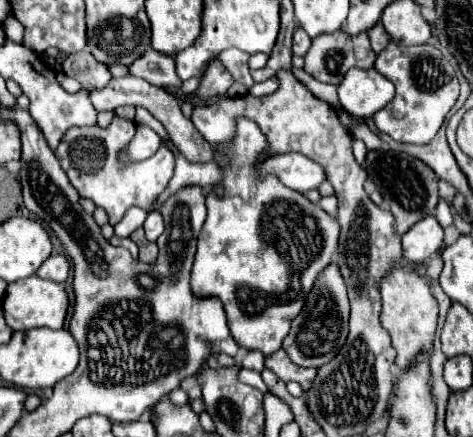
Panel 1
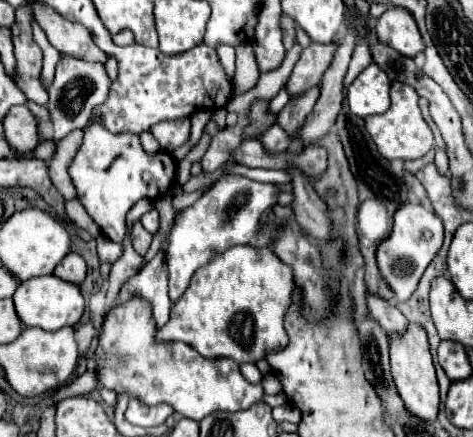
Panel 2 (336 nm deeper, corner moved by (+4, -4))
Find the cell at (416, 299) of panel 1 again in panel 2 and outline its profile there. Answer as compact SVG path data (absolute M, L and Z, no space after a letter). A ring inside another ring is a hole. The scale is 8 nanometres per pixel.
M409 324L403 336L389 336L389 348L391 348L391 374L405 406L411 408L411 414L419 416L421 420L435 420L439 410L439 386L431 362L427 332L423 332L419 324Z

